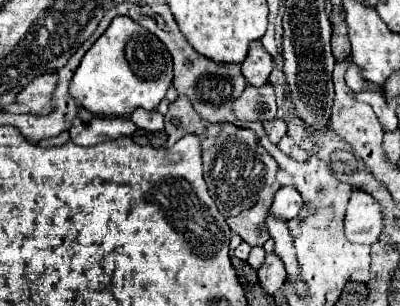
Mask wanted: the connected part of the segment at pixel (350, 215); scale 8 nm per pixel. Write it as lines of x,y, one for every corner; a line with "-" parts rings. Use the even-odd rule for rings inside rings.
354,191
344,219
346,237
352,243
372,245
382,231
382,219
384,215
382,215
380,203
364,191

